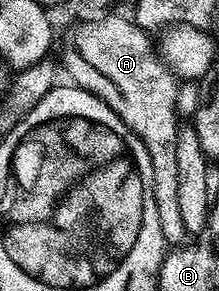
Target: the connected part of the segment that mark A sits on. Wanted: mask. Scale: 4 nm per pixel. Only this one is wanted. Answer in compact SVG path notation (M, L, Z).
M107 16L104 20L95 20L92 24L83 24L71 36L71 45L63 52L62 67L71 75L70 83L77 88L83 88L89 94L101 98L125 126L145 146L149 154L149 162L153 166L153 202L157 202L157 222L161 222L161 234L168 245L178 246L184 243L188 235L181 222L180 206L177 203L177 165L176 147L181 119L175 111L177 92L180 81L174 72L167 67L167 61L151 45L152 37L144 32L134 19L123 16Z

